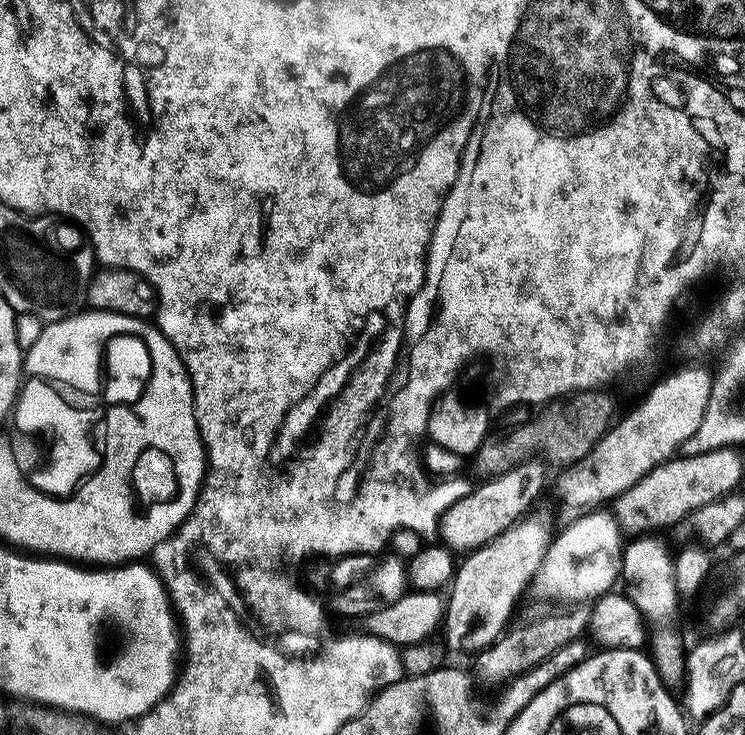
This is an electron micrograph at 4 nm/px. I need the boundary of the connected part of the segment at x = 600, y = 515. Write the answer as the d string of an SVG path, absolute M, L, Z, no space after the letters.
M588 510L576 520L568 520L565 528L549 543L548 552L538 573L538 584L556 600L588 600L613 591L622 576L625 537L615 515L608 510Z

